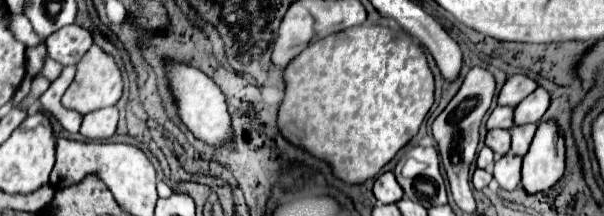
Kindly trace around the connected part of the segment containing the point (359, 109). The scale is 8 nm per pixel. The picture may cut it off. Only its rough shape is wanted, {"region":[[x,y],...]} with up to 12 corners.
{"region":[[382,25],[284,67],[280,135],[354,185],[434,103],[420,45]]}

